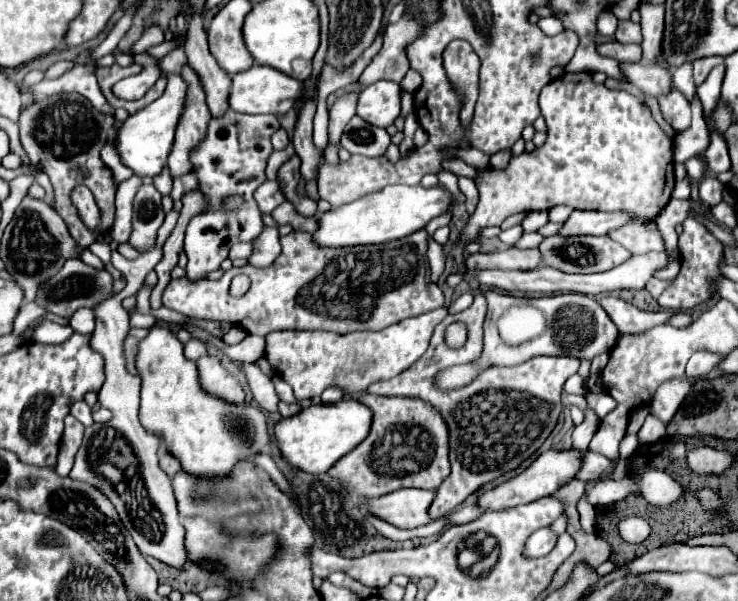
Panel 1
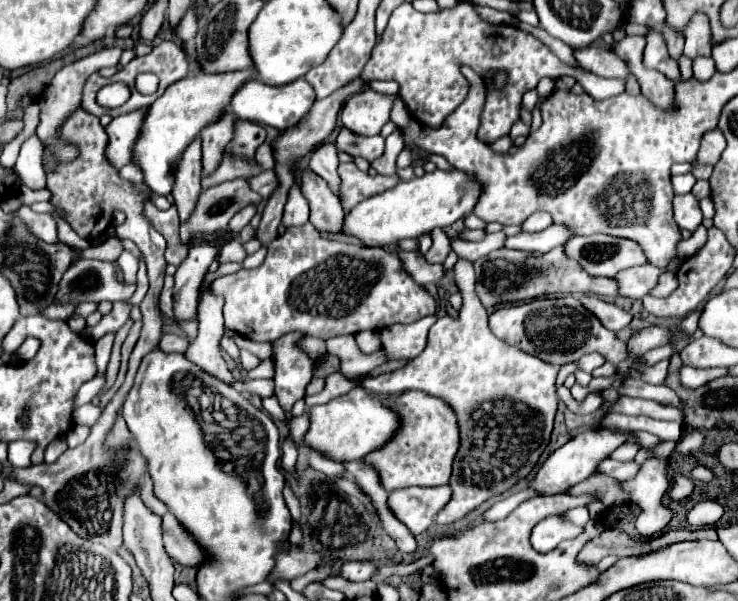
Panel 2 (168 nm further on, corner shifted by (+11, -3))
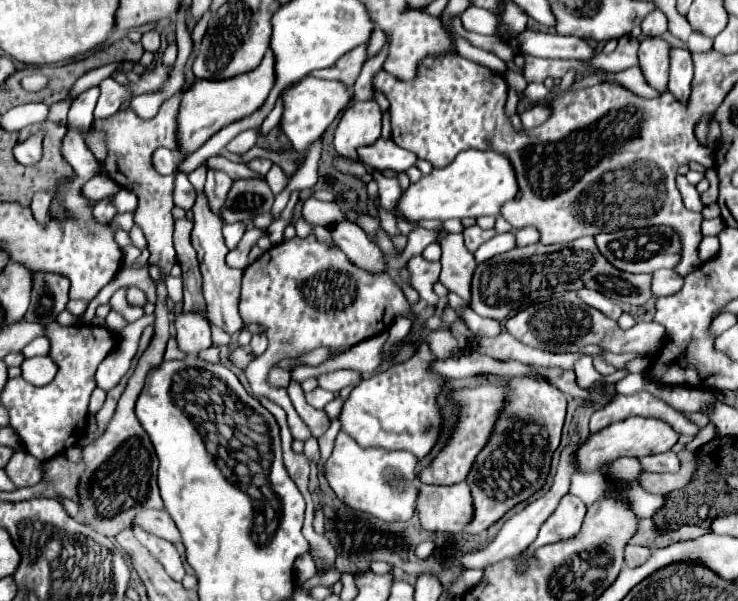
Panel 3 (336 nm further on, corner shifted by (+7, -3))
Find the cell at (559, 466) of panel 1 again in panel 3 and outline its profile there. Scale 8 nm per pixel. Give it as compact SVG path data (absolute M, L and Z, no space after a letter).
M634 416L622 422L616 422L604 430L600 430L598 434L590 436L578 450L578 464L582 470L598 470L600 466L620 458L620 456L650 456L650 454L660 454L660 452L668 452L676 442L678 442L680 434L664 420L660 418L642 418L642 416Z

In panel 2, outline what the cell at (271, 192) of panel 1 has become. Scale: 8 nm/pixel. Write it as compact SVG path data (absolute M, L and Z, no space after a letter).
M244 206L244 210L240 210L228 224L228 228L234 232L234 234L240 234L240 230L252 220L252 216L256 214L256 208L258 206Z

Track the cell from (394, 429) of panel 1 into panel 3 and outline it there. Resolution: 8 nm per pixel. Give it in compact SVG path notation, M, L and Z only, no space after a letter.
M482 384L478 388L462 388L454 392L452 400L460 406L460 422L456 426L456 432L448 446L436 456L436 460L428 468L422 470L418 478L424 484L458 484L466 480L468 470L472 470L472 462L480 454L480 448L484 448L484 442L488 442L488 434L492 434L492 426L496 426L496 418L500 416L506 398L508 388L496 384Z

